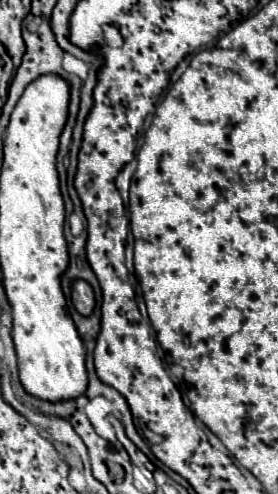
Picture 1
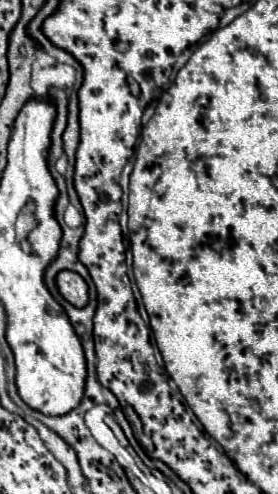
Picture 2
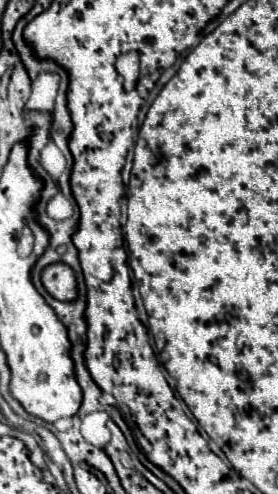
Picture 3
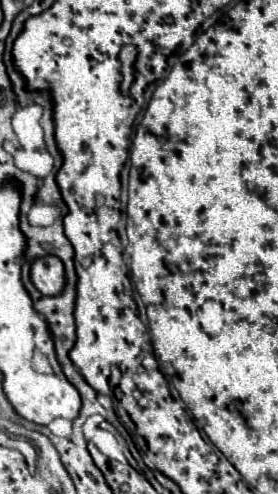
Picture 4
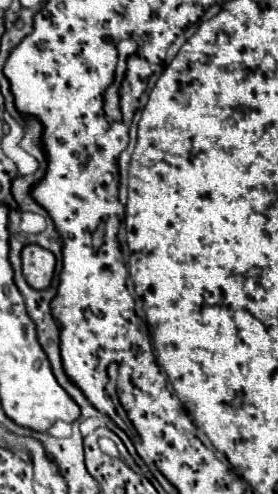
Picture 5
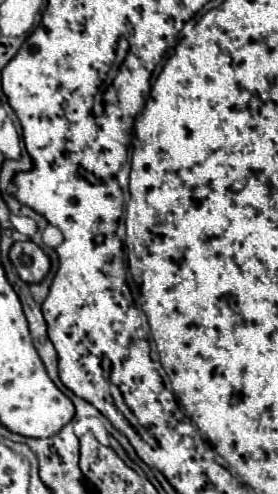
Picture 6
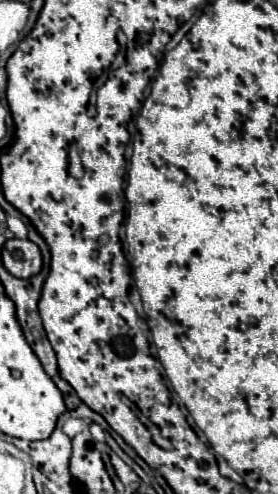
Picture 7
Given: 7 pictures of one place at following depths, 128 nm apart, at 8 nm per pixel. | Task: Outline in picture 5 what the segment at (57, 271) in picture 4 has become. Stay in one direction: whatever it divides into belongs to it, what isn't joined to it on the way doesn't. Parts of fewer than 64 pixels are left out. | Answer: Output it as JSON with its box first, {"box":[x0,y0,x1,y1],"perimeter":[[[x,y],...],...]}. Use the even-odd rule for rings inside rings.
{"box":[22,244,56,288],"perimeter":[[[30,244],[22,250],[22,270],[24,278],[32,288],[48,288],[52,284],[56,268],[56,258],[50,250]]]}

